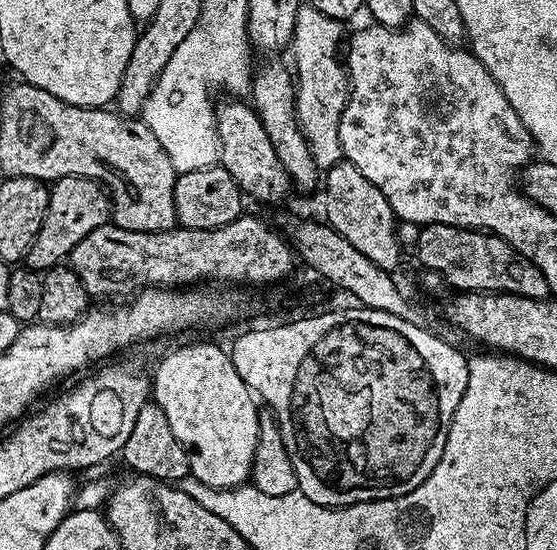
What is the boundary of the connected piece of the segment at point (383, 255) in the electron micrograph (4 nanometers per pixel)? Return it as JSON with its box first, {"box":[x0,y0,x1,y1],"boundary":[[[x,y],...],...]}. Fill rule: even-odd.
{"box":[323,160,401,271],"boundary":[[[344,160],[324,171],[323,190],[324,186],[324,221],[332,226],[335,232],[339,232],[343,240],[359,248],[359,252],[363,252],[367,260],[379,264],[379,268],[384,270],[396,271],[397,261],[401,258],[401,242],[397,239],[399,222],[391,204],[387,204],[383,192],[379,192],[379,188],[375,188],[375,184],[371,184],[371,180],[367,180],[367,176],[363,176],[363,172],[355,168],[355,164]]]}

